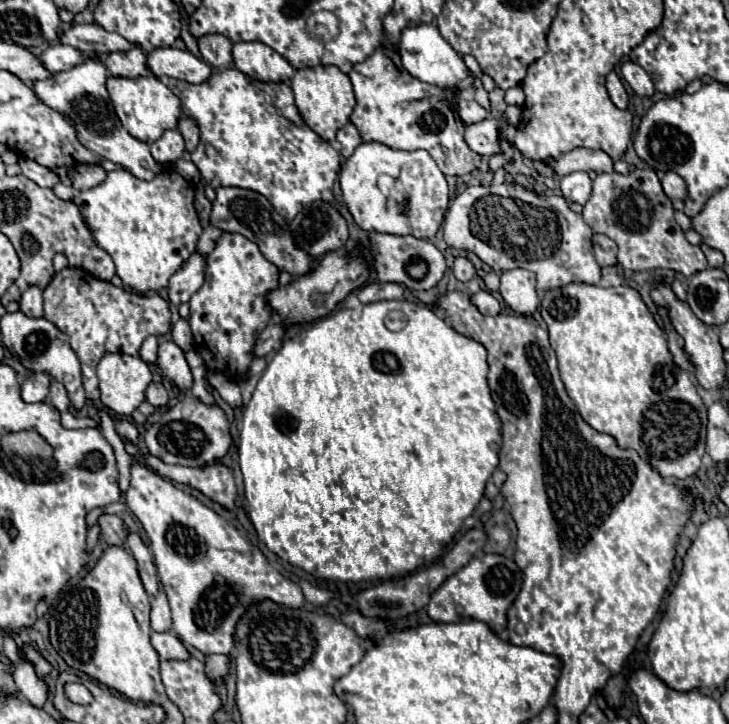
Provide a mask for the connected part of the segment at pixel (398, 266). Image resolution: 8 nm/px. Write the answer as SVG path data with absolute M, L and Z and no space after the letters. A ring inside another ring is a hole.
M373 234L369 238L369 256L379 282L397 282L405 284L409 290L431 290L445 274L443 254L429 242L413 236L391 236L391 234Z

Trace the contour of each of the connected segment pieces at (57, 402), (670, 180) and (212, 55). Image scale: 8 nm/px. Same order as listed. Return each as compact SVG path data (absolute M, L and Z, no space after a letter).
M53 380L51 382L51 394L49 394L49 402L59 410L59 412L65 412L69 410L69 396L67 396L67 390L61 382Z
M665 172L665 176L663 176L663 190L665 190L665 194L671 198L671 200L685 200L687 198L687 186L685 186L685 182L683 182L683 178L681 176L677 176L677 174L673 174L673 172Z
M223 34L201 36L197 40L197 44L199 44L199 52L201 52L203 60L207 60L213 68L221 68L225 64L233 64L233 58L231 58L231 46L233 44Z

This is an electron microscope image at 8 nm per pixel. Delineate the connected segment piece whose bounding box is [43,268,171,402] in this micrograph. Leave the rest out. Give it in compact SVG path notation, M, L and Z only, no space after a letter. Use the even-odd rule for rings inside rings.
M63 268L53 276L49 286L43 290L43 308L45 318L69 336L69 344L81 362L83 386L91 402L99 402L95 368L105 352L135 356L147 336L161 336L171 328L171 310L165 298L159 294L151 298L135 296L111 282L91 276L81 268Z

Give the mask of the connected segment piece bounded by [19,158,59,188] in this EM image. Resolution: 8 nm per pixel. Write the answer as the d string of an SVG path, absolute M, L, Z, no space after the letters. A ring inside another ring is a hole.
M21 158L21 160L19 160L19 166L21 166L23 174L25 174L27 178L31 178L33 182L37 182L39 186L53 188L53 184L59 180L57 174L53 174L49 168L45 168L45 166L29 160L29 158Z

